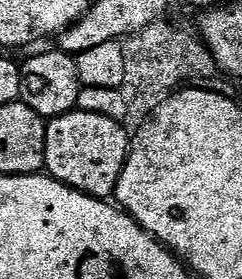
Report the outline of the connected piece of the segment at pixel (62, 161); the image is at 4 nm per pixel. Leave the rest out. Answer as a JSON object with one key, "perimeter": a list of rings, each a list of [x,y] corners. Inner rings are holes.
{"perimeter":[[[75,111],[53,118],[46,127],[45,172],[55,181],[63,181],[90,197],[113,198],[122,168],[130,156],[132,137],[122,128],[119,122],[95,113]]]}

